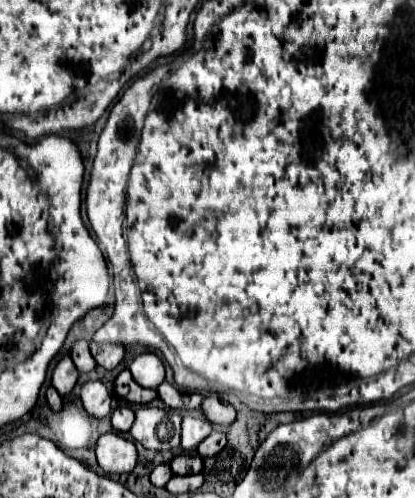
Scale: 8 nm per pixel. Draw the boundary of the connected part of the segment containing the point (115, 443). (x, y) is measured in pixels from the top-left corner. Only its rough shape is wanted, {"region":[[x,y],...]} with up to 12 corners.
{"region":[[117,433],[97,441],[105,473],[131,473],[135,443]]}

